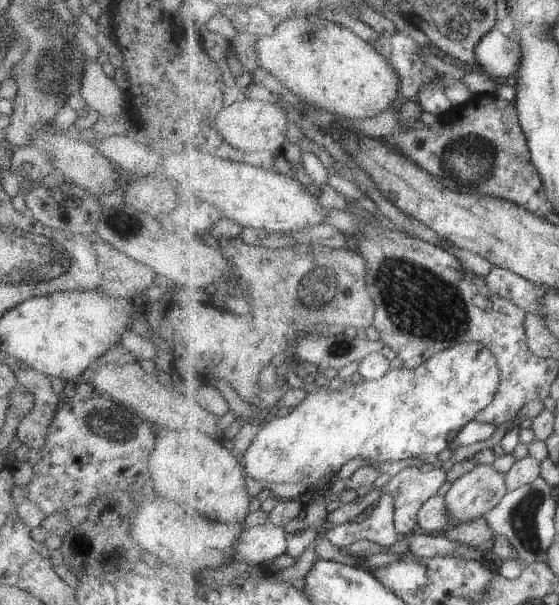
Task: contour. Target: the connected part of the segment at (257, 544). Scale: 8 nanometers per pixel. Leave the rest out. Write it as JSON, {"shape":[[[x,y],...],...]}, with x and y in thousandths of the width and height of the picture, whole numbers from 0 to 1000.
{"shape":[[[478,863],[478,866],[445,871],[438,868],[438,879],[431,883],[428,896],[424,896],[424,916],[419,926],[436,929],[445,934],[467,932],[467,929],[485,927],[503,916],[513,912],[513,888],[517,883],[506,876],[506,869]]]}

